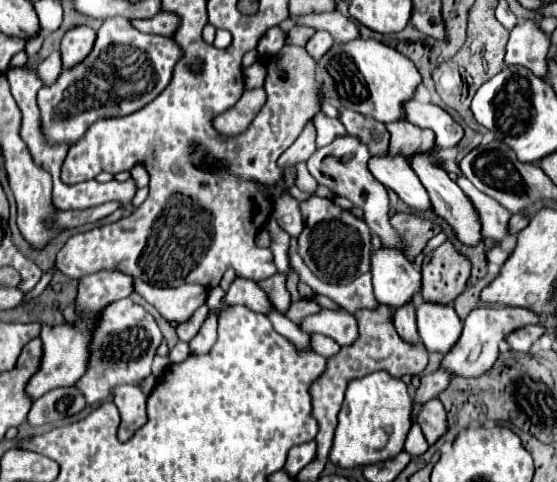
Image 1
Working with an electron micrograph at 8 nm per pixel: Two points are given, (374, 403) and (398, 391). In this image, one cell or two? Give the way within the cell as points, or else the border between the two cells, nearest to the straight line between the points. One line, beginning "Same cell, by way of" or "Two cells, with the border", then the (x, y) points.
Same cell, by way of (392, 399)

